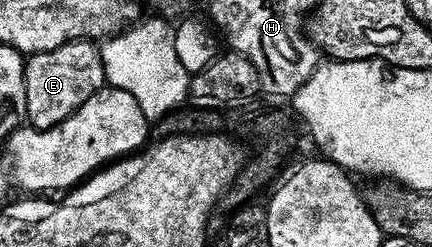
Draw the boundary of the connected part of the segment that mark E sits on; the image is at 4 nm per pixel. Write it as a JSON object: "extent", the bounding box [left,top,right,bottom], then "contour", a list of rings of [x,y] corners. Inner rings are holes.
{"extent":[24,40,106,129],"contour":[[[93,40],[69,41],[52,51],[29,54],[24,61],[26,121],[35,129],[56,127],[106,84],[102,50]]]}

